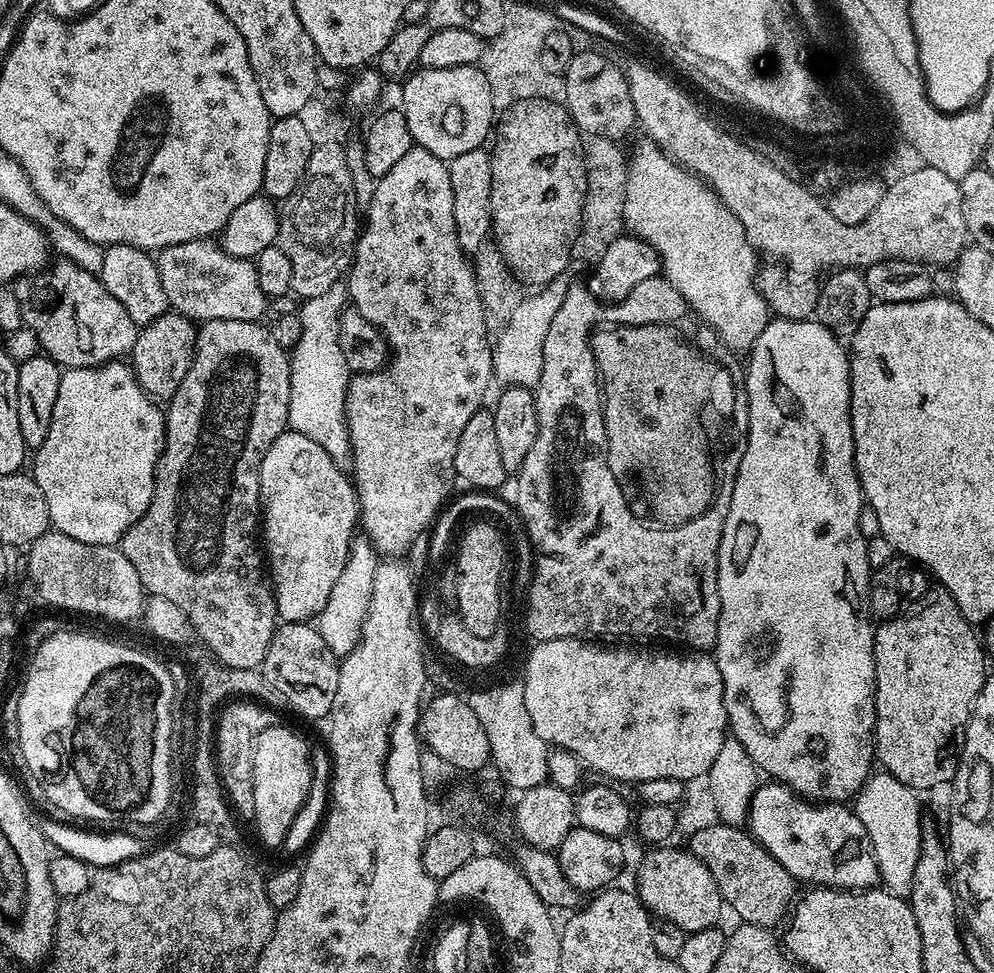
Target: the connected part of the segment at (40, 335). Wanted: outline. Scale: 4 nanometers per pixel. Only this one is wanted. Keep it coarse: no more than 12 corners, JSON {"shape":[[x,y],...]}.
{"shape":[[60,258],[11,285],[61,369],[131,353],[138,326],[93,270]]}

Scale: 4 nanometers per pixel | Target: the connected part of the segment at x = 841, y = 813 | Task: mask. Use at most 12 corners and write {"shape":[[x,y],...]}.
{"shape":[[757,787],[746,828],[797,882],[880,884],[851,807]]}

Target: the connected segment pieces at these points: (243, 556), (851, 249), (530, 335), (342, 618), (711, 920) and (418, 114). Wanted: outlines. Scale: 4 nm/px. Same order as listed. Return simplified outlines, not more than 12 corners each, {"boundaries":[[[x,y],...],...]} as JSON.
{"boundaries":[[[205,320],[118,545],[211,655],[278,627],[258,529],[289,353]],[[632,67],[643,135],[796,272],[952,266],[960,185],[920,168],[838,222]],[[551,280],[510,314],[492,353],[495,383],[535,389],[542,342],[569,281]],[[353,535],[318,627],[337,658],[360,641],[378,553]],[[656,846],[634,891],[684,933],[717,927],[714,874],[690,850]],[[421,67],[400,100],[413,141],[449,161],[494,128],[479,67]]]}

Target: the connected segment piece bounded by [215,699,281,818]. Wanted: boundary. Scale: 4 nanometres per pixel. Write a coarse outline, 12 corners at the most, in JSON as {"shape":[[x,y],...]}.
{"shape":[[248,700],[216,718],[216,768],[235,815],[254,814],[254,750],[278,713]]}

